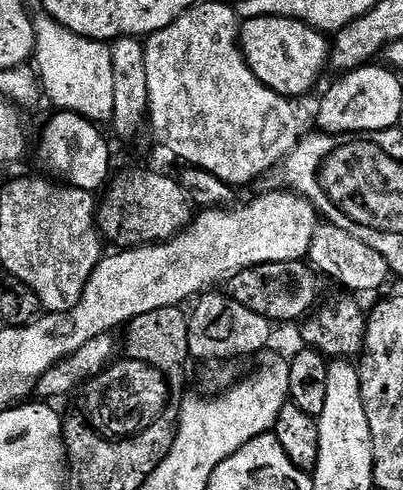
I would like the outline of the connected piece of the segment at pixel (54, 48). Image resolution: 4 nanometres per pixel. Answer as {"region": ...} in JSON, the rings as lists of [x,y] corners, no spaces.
{"region":[[[53,17],[34,18],[35,48],[33,65],[39,68],[37,81],[49,100],[60,110],[71,110],[94,123],[110,122],[113,115],[113,79],[111,78],[111,45],[80,37]]]}

